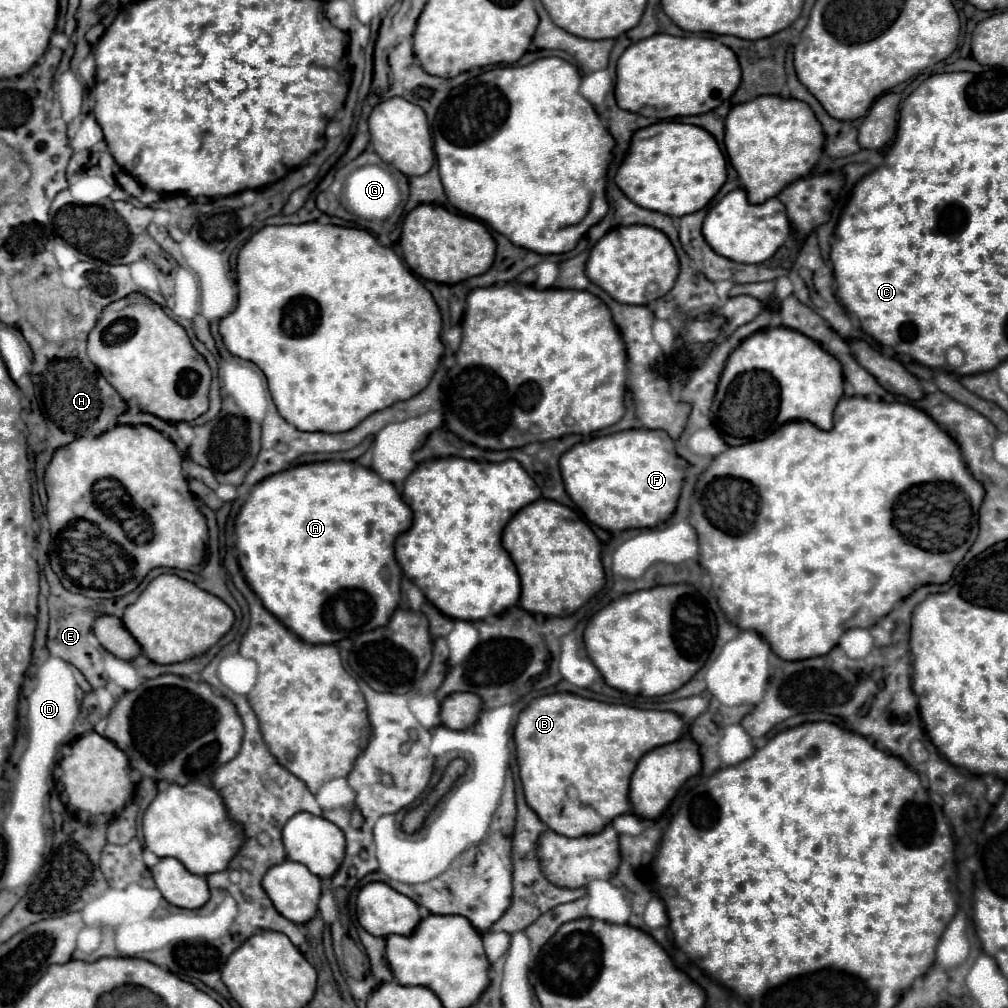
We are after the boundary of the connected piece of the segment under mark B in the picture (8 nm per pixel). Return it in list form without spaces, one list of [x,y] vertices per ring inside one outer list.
[[[548,694],[530,702],[518,716],[514,726],[516,760],[520,766],[520,780],[524,786],[526,804],[538,812],[538,818],[556,834],[580,838],[602,832],[616,816],[632,810],[628,800],[630,776],[642,758],[656,746],[676,742],[682,736],[682,720],[674,712],[638,710],[622,704],[606,704],[598,700],[580,698],[576,694]]]

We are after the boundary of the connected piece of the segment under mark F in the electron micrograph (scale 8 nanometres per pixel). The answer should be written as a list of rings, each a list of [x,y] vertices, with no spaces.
[[[622,430],[608,436],[598,436],[588,442],[574,444],[560,456],[560,472],[564,488],[572,502],[582,510],[588,522],[604,530],[628,530],[628,528],[656,528],[666,522],[680,498],[686,460],[682,460],[672,440],[662,430]]]

